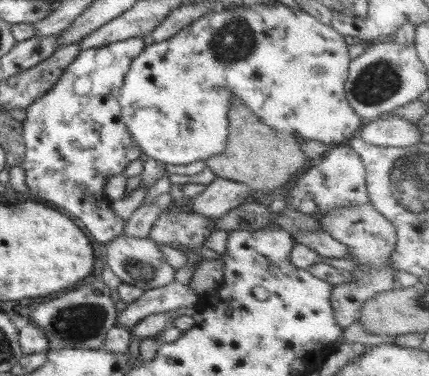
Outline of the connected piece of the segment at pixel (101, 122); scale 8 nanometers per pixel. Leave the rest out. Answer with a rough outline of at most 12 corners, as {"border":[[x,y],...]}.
{"border":[[143,38],[80,50],[21,122],[28,194],[123,234],[142,150],[119,97]]}

